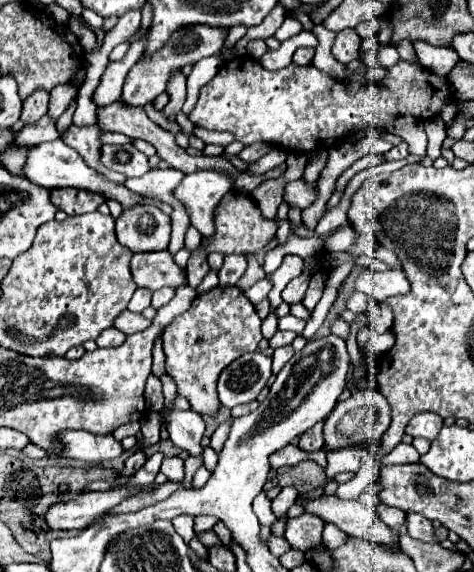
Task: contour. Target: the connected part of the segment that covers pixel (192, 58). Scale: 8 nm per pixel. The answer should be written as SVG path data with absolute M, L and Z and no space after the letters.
M193 25L193 27L183 27L181 31L175 31L171 41L163 49L159 49L153 57L145 57L143 61L139 59L133 65L133 69L129 71L129 75L125 79L121 101L131 107L145 107L159 93L165 91L167 79L175 69L181 69L187 63L197 63L199 59L209 57L209 55L219 55L219 51L225 43L225 37L227 37L227 29L215 29L215 27L207 27L207 25Z

